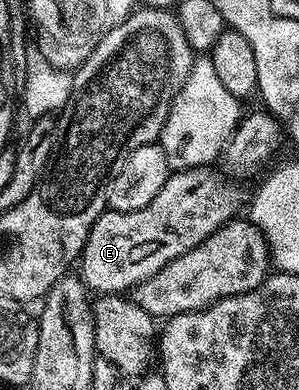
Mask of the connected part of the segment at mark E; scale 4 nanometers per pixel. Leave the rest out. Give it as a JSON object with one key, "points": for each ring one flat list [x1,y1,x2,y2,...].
{"points":[[193,169,169,174,166,185,158,189,158,197,154,197,154,201,150,201,146,209,134,209,130,213,101,210,100,216,88,230,86,245,81,249,78,260,78,275,87,290,92,293,96,291,97,296,131,292,142,281,154,277,158,269,206,241,210,233,214,233,222,224,233,218,234,211,228,208,228,187,219,183,210,172,208,169]]}

